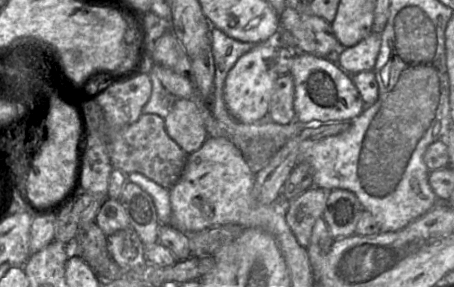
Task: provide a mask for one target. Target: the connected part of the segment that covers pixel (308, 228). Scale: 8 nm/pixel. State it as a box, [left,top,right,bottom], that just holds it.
[285,186,329,249]

